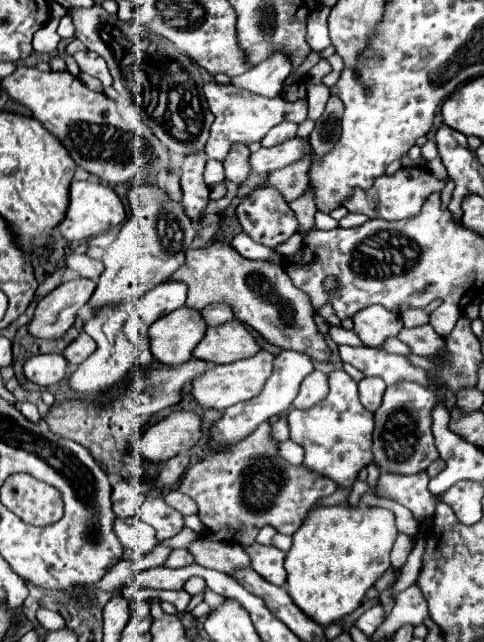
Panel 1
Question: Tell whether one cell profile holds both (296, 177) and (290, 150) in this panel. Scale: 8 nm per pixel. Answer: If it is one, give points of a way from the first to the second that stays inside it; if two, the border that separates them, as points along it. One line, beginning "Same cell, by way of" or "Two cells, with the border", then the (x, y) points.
Two cells, with the border (265, 177), (276, 170), (281, 170), (301, 160), (301, 157), (312, 154)

